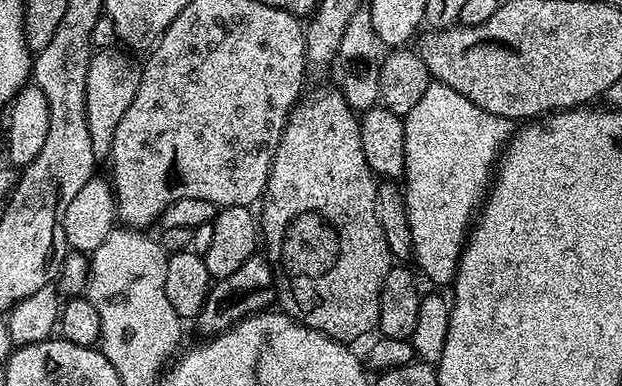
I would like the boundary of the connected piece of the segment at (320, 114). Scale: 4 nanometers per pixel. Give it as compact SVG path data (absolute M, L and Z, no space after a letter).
M337 88L310 92L297 101L288 116L272 159L258 224L266 258L275 274L279 309L332 340L352 344L379 325L381 290L394 259L376 219L378 180L363 153L357 113Z

